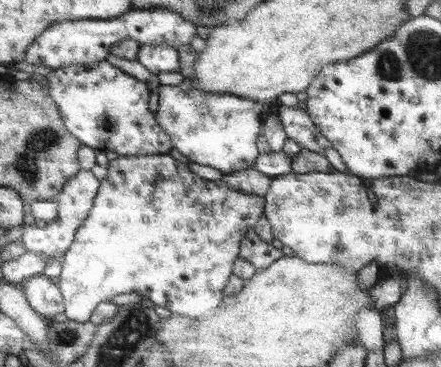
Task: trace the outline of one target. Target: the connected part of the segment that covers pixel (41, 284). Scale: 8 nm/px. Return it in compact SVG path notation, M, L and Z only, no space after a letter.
M38 274L20 284L28 304L41 317L54 319L58 313L66 311L66 303L62 299L63 293L60 293L60 287L52 283L48 276Z

